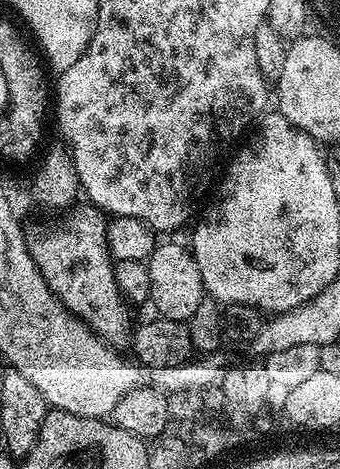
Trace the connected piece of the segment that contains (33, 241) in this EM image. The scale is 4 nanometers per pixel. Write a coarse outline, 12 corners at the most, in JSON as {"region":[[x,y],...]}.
{"region":[[90,203],[30,238],[56,299],[108,345],[132,336],[108,218]]}

